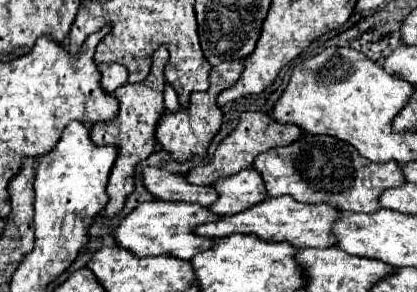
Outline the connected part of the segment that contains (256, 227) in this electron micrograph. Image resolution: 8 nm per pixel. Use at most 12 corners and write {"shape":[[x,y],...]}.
{"shape":[[273,197],[197,227],[211,239],[231,233],[287,241],[297,249],[335,245],[341,211]]}

